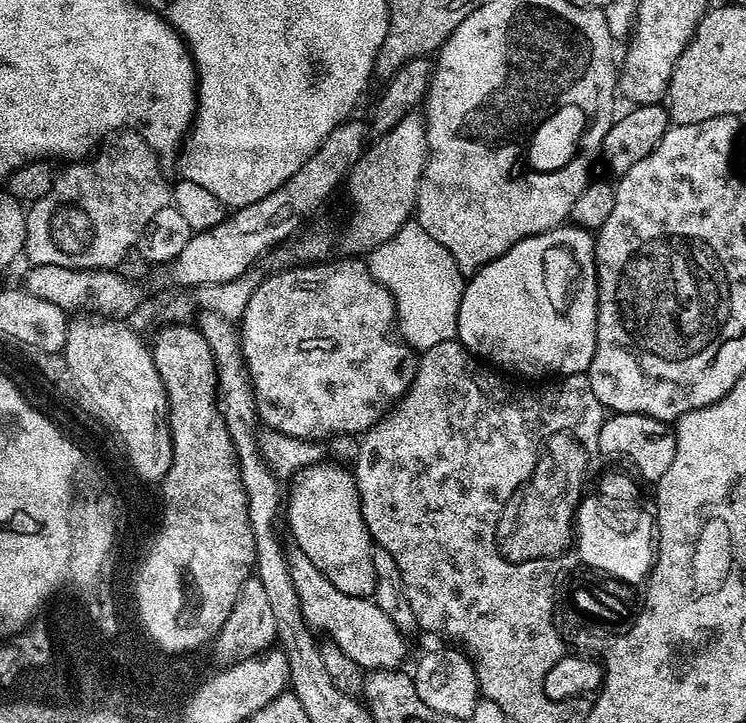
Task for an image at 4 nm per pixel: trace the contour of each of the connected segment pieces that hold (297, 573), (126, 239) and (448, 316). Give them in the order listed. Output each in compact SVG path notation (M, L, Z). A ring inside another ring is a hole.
M295 542L285 543L284 557L290 570L290 582L294 582L294 590L298 590L298 602L302 608L304 621L310 629L317 633L325 632L328 635L327 639L337 644L342 654L346 654L346 658L353 660L361 670L396 670L403 665L400 663L408 652L408 644L404 641L405 633L378 608L372 598L342 594L342 590L338 590L338 586L334 586L330 578L326 578L326 574L322 574L322 570L318 570L318 566L314 566L314 562L306 558L306 554L302 554L302 550Z
M121 130L91 158L69 163L65 172L57 171L50 194L38 198L26 212L23 255L26 260L28 256L27 263L115 269L116 263L135 249L139 235L154 214L170 204L170 184L164 181L156 163L156 152L137 132ZM56 220L72 220L68 224L69 240L61 244L52 229Z
M409 222L401 226L394 238L367 253L366 263L373 278L394 298L398 336L403 343L413 350L423 350L456 339L458 306L466 277L458 270L454 254L442 242L434 242L420 224Z

